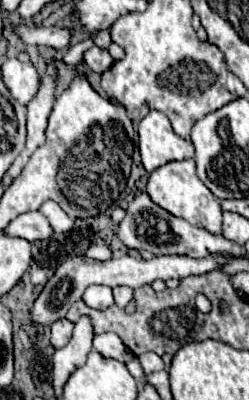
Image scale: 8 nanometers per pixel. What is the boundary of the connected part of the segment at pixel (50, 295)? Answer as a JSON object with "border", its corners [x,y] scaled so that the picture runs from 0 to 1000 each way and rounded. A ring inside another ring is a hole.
{"border":[[[835,635],[819,645],[771,645],[771,640],[618,640],[610,650],[570,650],[570,645],[530,645],[530,640],[490,640],[490,645],[450,645],[426,655],[394,655],[369,645],[337,645],[337,640],[297,640],[265,655],[249,655],[217,690],[193,700],[193,710],[177,715],[169,735],[145,745],[137,770],[129,770],[129,795],[145,795],[145,805],[177,805],[177,810],[209,810],[241,795],[265,790],[273,770],[289,765],[289,755],[321,750],[337,725],[369,710],[426,710],[426,715],[514,715],[514,720],[562,720],[578,710],[610,710],[618,700],[675,700],[675,695],[755,695],[755,690],[811,690],[835,685],[851,675],[884,675],[892,665],[908,665],[932,650],[932,640],[916,635]]]}

